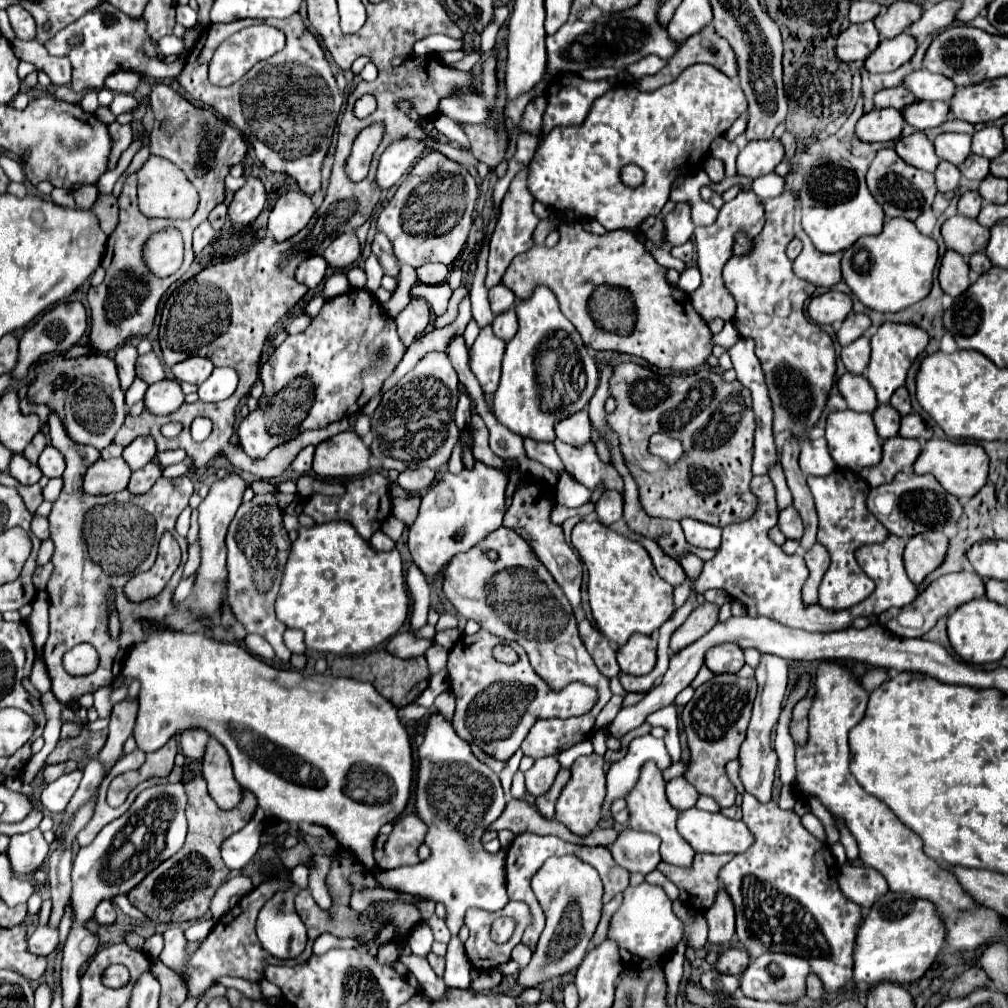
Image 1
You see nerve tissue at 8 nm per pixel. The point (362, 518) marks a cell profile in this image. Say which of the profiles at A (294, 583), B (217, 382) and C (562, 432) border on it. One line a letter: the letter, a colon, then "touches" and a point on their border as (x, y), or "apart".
A: touches (349, 524)
B: apart
C: apart

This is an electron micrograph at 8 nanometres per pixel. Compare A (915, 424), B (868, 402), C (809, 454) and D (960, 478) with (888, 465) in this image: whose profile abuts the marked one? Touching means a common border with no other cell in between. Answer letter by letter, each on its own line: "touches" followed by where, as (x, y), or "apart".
A: touches (907, 437)
B: apart
C: apart
D: touches (915, 459)

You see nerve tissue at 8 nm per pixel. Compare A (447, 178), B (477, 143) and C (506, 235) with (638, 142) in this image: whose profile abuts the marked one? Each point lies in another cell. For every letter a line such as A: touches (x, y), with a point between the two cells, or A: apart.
A: apart
B: apart
C: touches (526, 186)

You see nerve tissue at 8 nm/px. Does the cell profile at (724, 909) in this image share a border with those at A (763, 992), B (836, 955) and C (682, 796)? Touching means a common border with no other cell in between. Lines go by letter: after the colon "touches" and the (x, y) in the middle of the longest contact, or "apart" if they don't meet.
A: apart
B: touches (733, 909)
C: apart

